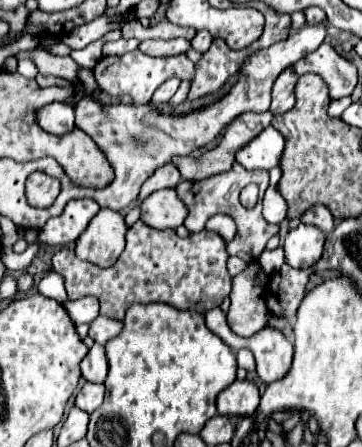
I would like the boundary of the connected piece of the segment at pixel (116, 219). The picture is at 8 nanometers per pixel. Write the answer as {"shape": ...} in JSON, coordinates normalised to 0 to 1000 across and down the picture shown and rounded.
{"shape":[[[279,468],[207,544],[207,570],[224,584],[273,597],[307,597],[345,557],[345,485],[307,468]]]}

